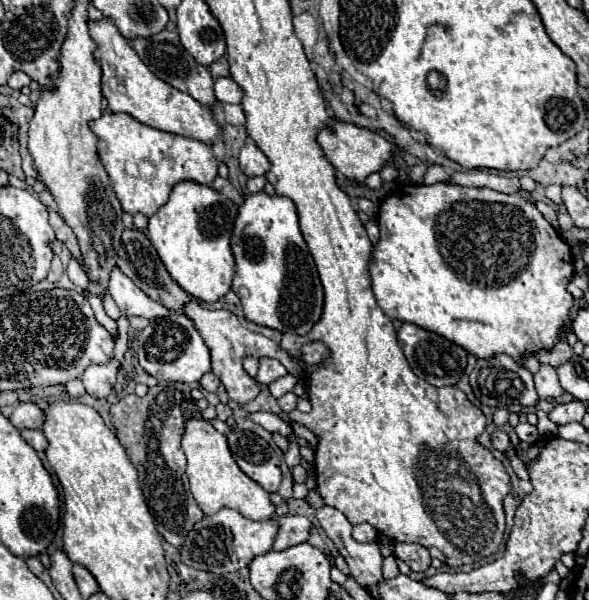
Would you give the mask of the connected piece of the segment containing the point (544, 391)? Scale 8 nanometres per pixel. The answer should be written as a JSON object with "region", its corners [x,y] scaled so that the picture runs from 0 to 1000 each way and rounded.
{"region":[[[917,608],[913,622],[907,622],[907,638],[910,638],[910,652],[917,665],[944,665],[958,655],[958,648],[947,638],[947,625],[944,625],[944,612],[937,608]]]}

